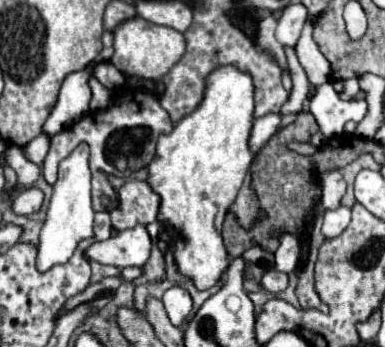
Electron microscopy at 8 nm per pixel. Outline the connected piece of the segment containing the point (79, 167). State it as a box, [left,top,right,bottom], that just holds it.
[37,143,95,273]

